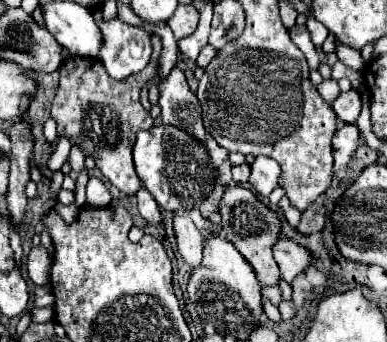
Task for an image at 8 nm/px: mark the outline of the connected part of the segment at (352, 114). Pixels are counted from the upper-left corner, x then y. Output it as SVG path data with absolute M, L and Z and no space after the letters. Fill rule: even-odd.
M351 88L349 92L343 92L331 106L341 122L355 124L359 114L361 114L361 96L359 96L359 92L355 92Z

